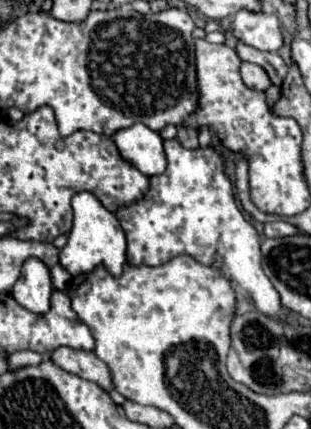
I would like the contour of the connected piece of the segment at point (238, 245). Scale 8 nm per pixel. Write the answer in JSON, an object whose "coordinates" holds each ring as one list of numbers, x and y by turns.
{"coordinates":[[167,139,165,151,167,171,151,177,151,187,143,199,117,211,127,237,127,263,157,267,173,257,191,255,203,265,213,265,219,255,223,259,219,271,233,291,251,301,259,313,285,323,289,311,281,305,279,293,263,273,259,235,235,203,231,181,223,171,223,159,211,147,191,151,181,147,177,139]]}

